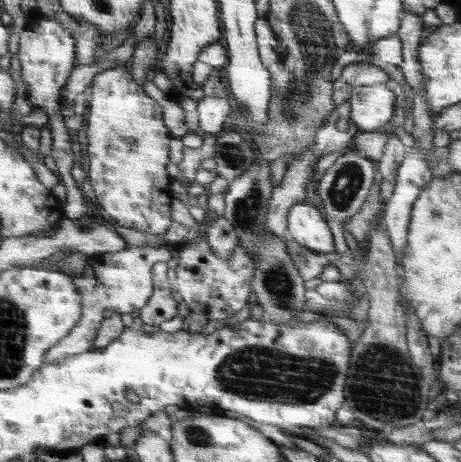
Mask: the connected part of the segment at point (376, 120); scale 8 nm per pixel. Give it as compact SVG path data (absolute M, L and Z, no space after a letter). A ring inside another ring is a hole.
M384 83L353 87L349 103L352 121L359 131L382 131L395 114L395 92Z

